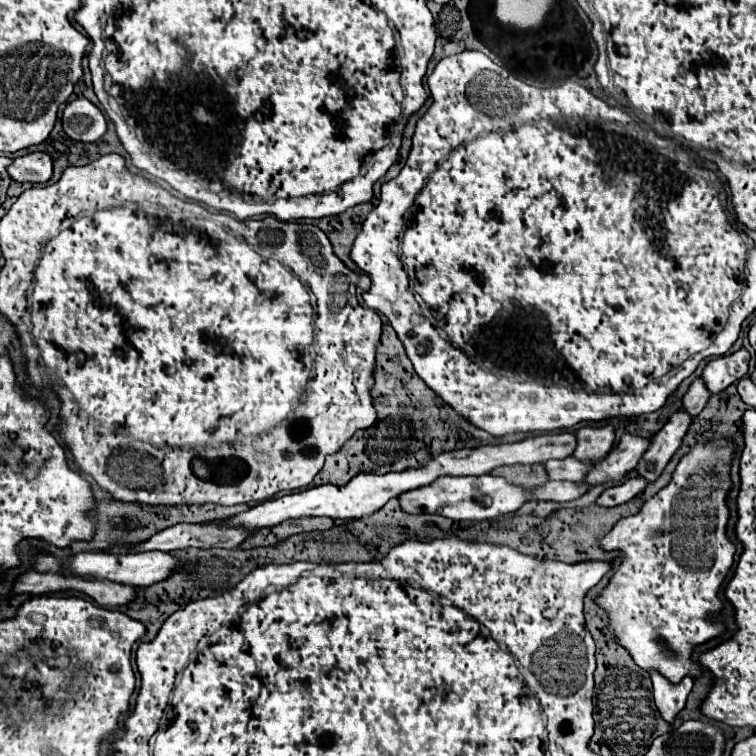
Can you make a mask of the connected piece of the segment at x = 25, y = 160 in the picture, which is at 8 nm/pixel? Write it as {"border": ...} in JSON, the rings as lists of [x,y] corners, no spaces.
{"border":[[[29,152],[25,156],[15,158],[7,170],[17,182],[45,184],[53,176],[53,160],[47,152]]]}

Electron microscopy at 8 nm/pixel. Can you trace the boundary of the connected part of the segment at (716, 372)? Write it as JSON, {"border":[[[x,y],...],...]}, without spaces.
{"border":[[[739,348],[733,354],[713,358],[705,366],[701,378],[705,380],[709,392],[717,394],[723,392],[735,380],[741,380],[747,374],[747,368],[749,368],[749,352],[745,348]]]}

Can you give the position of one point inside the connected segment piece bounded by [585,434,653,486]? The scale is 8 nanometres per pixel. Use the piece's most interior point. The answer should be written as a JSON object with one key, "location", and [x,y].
{"location":[625,457]}

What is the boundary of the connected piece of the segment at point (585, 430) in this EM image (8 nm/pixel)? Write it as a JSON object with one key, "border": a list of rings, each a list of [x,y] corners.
{"border":[[[597,424],[597,426],[581,426],[577,430],[577,448],[573,452],[579,460],[595,460],[599,462],[613,446],[615,430],[611,424]]]}

